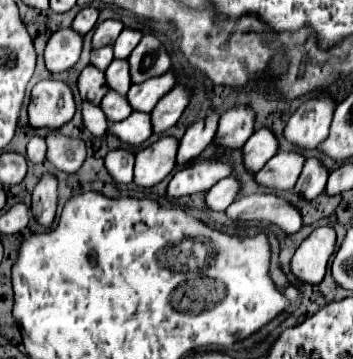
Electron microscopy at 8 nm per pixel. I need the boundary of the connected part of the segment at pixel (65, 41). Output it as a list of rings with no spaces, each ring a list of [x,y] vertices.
[[[73,28],[57,30],[45,48],[45,64],[51,74],[69,70],[75,66],[83,50],[83,36],[77,34]]]

